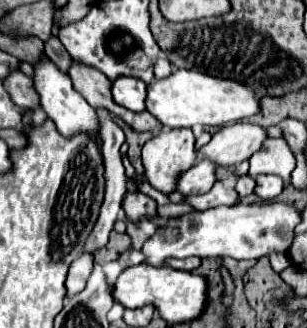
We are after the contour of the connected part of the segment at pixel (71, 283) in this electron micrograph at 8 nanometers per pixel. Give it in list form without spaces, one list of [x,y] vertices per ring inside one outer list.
[[[83,253],[79,259],[75,259],[69,267],[69,273],[67,273],[67,281],[65,281],[65,289],[67,289],[67,297],[73,297],[75,293],[83,291],[85,289],[85,283],[87,283],[87,277],[93,269],[93,257]]]

